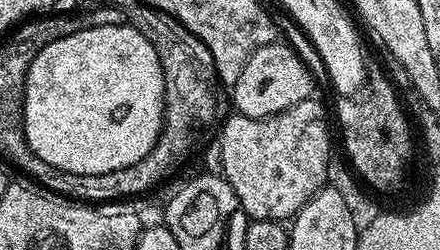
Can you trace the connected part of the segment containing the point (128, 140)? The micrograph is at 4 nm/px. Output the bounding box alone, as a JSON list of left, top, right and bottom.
[22,24,165,175]

